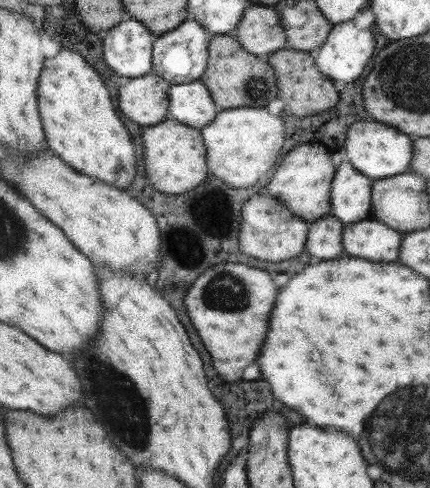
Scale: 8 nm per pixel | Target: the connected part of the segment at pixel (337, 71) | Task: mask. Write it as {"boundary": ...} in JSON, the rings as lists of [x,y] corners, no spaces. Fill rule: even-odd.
{"boundary":[[[351,20],[332,24],[318,57],[318,71],[332,81],[354,81],[374,51],[372,33],[357,29]]]}

